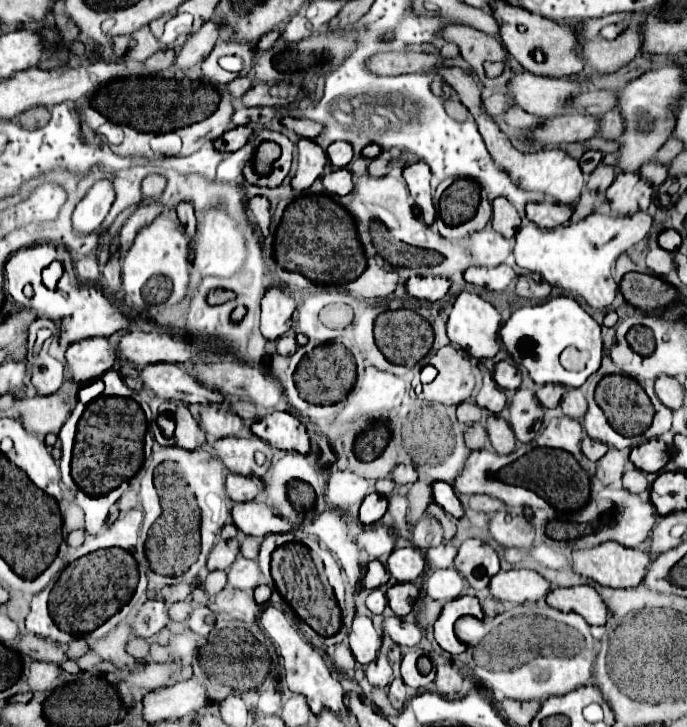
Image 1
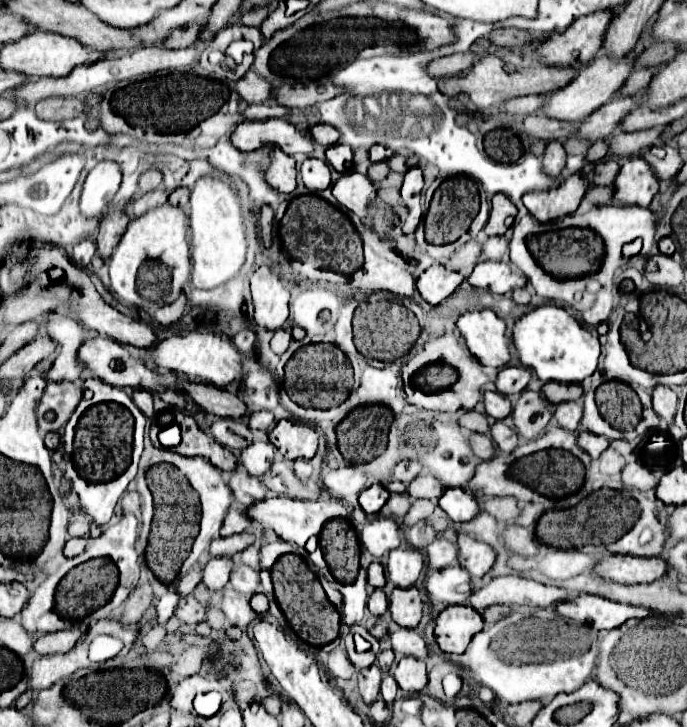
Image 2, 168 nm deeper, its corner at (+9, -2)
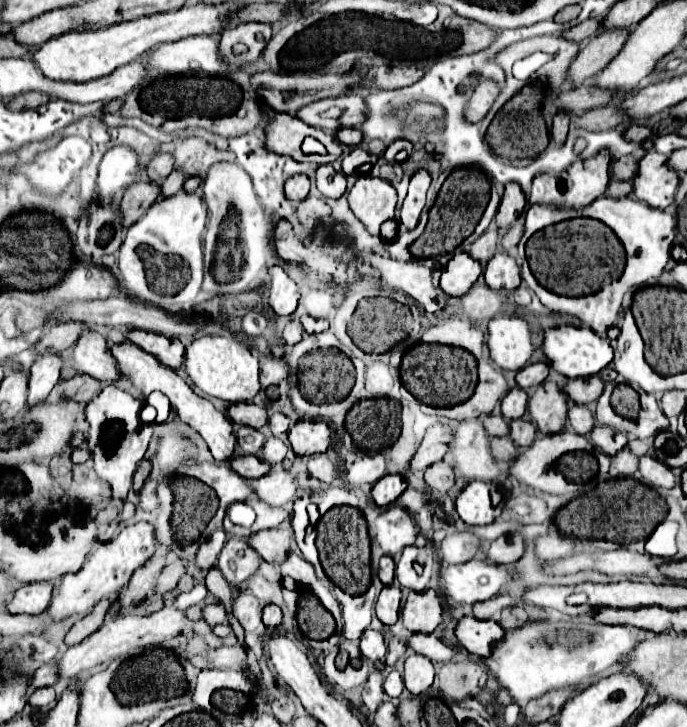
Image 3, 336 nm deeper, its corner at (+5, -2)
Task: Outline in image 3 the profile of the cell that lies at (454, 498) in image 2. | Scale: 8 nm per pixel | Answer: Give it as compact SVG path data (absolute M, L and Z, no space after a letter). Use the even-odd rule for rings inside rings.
M473 481L467 485L467 489L457 497L457 513L467 525L489 525L497 521L501 515L499 507L491 505L489 495L491 485L483 481Z

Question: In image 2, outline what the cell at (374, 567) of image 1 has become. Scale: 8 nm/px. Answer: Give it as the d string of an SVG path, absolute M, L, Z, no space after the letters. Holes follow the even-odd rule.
M373 561L367 570L368 583L374 588L383 588L385 585L385 573L383 573L383 565L379 561Z

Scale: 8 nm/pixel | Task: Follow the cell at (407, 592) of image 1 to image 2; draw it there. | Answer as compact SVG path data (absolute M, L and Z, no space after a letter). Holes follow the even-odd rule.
M395 587L393 593L391 593L391 599L389 599L389 611L391 611L391 617L397 625L401 627L417 627L419 619L421 619L421 595L415 587L409 587L409 589L401 589L401 587Z

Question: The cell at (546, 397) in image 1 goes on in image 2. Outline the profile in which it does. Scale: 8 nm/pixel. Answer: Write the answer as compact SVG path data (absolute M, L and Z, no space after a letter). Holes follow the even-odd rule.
M545 383L543 385L543 395L549 403L557 405L557 403L563 403L563 401L575 401L583 395L583 389L581 385L575 385L575 383Z

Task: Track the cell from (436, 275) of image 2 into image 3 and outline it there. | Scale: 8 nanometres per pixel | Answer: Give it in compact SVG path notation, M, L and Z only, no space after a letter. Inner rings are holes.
M461 251L453 255L453 259L447 263L441 275L441 289L447 295L465 295L481 273L483 273L481 263L473 259L469 253Z

